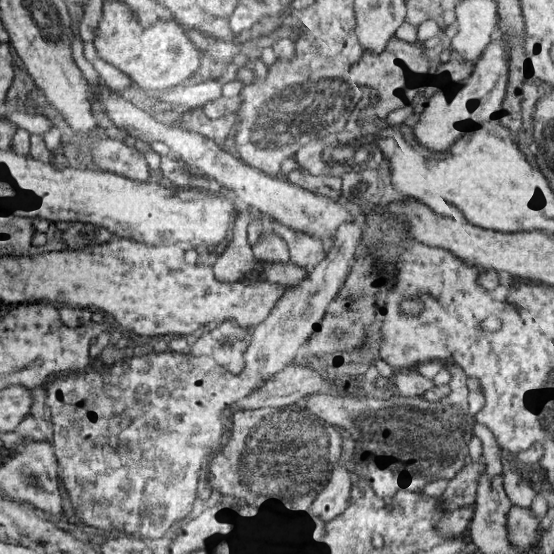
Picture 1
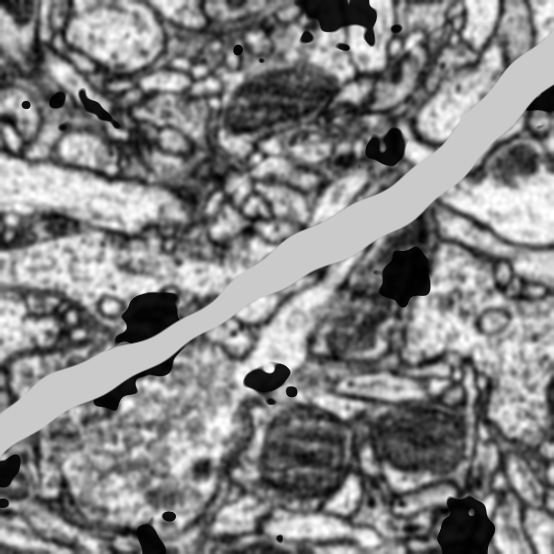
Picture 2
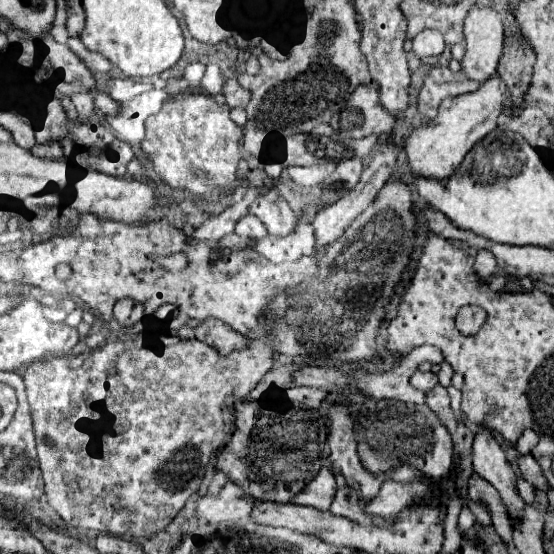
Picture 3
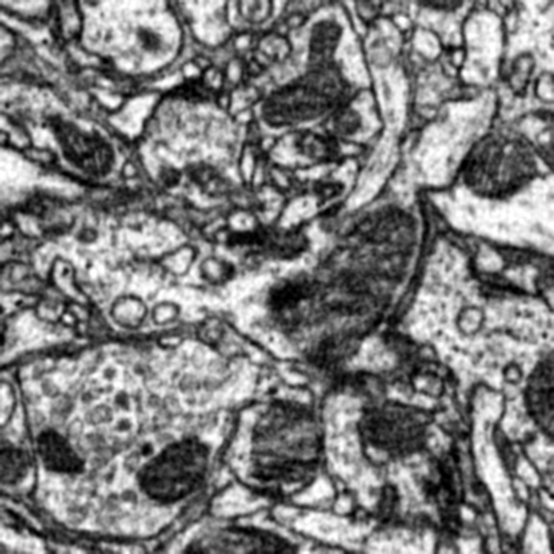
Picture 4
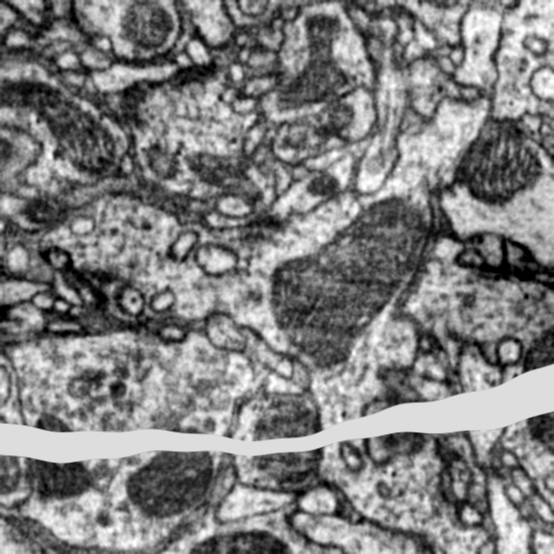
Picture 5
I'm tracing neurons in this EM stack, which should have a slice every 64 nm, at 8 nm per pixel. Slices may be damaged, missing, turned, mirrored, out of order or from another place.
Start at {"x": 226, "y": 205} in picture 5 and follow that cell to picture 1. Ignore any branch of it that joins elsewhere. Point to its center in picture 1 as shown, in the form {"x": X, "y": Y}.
{"x": 270, "y": 248}

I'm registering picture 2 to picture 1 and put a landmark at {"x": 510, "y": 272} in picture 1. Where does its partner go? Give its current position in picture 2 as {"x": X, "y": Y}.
{"x": 539, "y": 285}

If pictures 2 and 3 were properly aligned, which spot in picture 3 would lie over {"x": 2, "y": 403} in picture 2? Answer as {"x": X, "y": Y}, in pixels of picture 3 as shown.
{"x": 22, "y": 408}

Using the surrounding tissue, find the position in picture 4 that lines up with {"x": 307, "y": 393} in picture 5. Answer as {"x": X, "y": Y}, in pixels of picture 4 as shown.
{"x": 308, "y": 402}

